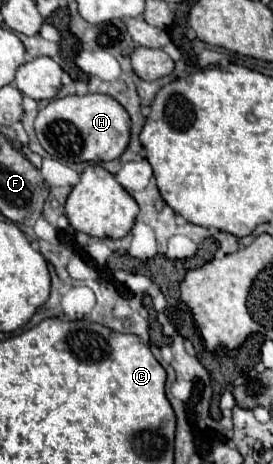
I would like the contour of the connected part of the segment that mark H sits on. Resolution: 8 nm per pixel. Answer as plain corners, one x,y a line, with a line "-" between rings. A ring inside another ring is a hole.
88,93
88,95
68,95
62,99
52,99
34,121
36,137
40,145
56,159
66,163
82,161
114,161
118,159
130,143
130,115
128,111
110,95

